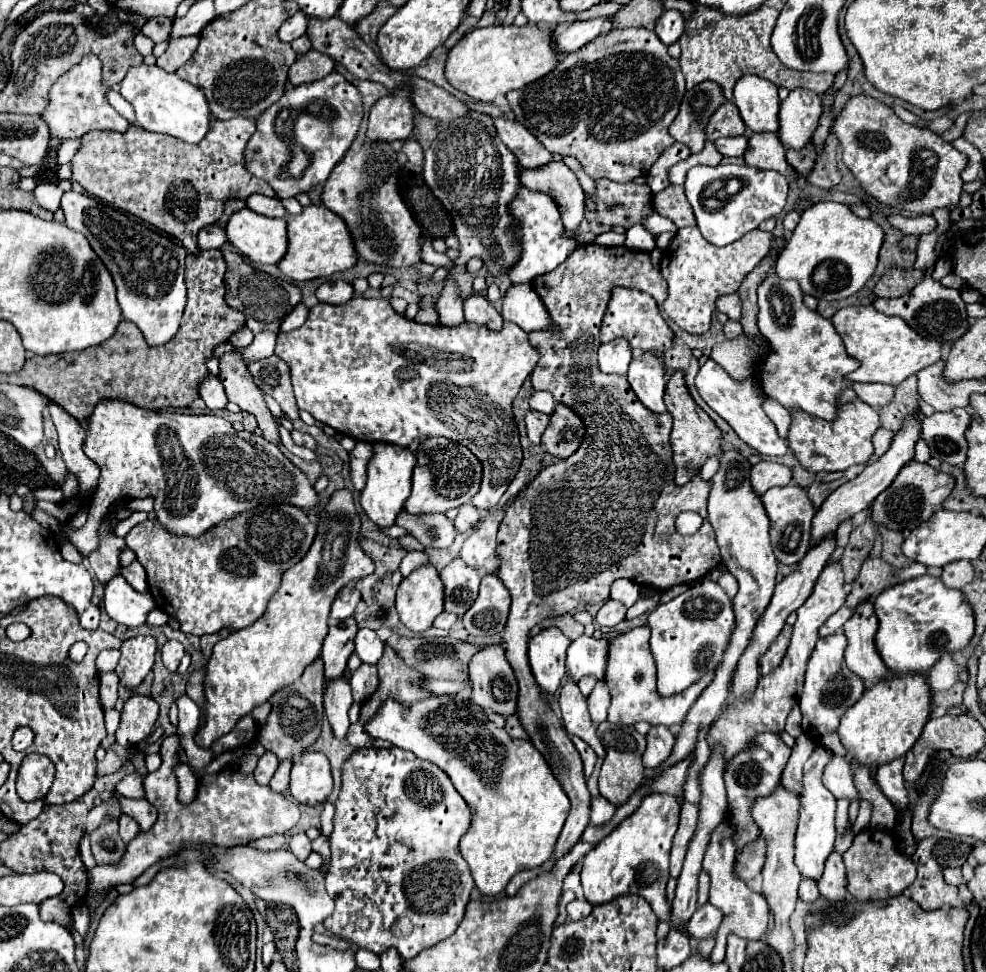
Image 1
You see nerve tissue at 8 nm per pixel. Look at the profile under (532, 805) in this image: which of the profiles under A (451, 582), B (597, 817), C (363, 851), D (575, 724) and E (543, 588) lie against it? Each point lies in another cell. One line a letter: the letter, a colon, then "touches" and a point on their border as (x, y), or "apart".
A: apart
B: apart
C: touches (459, 794)
D: apart
E: touches (561, 788)

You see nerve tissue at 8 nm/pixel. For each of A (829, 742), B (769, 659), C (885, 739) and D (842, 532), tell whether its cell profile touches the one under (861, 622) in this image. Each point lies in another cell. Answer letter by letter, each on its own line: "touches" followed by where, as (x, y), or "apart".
A: touches (845, 659)
B: apart
C: touches (884, 680)
D: apart

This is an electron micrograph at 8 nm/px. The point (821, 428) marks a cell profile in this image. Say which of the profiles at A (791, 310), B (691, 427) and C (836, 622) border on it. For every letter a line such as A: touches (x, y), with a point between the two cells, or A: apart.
A: touches (815, 415)
B: apart
C: apart

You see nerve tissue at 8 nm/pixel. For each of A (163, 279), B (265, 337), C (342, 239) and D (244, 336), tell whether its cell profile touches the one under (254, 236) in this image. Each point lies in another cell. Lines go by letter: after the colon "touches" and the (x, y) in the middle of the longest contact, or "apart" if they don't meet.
A: apart
B: apart
C: touches (287, 241)
D: apart

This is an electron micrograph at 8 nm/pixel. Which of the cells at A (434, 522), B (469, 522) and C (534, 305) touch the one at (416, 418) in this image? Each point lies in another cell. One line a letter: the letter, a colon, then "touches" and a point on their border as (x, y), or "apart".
A: apart
B: touches (475, 507)
C: touches (517, 326)

